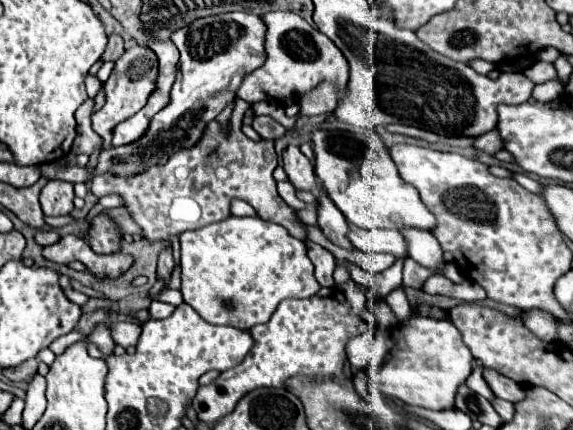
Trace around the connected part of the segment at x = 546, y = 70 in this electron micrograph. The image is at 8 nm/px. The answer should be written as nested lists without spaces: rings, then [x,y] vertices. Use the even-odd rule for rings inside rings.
[[[538,61],[538,63],[534,63],[532,67],[528,67],[528,69],[524,71],[524,75],[526,75],[530,81],[534,81],[534,83],[546,83],[546,81],[556,79],[556,69],[554,69],[554,65],[550,65],[550,63]]]

